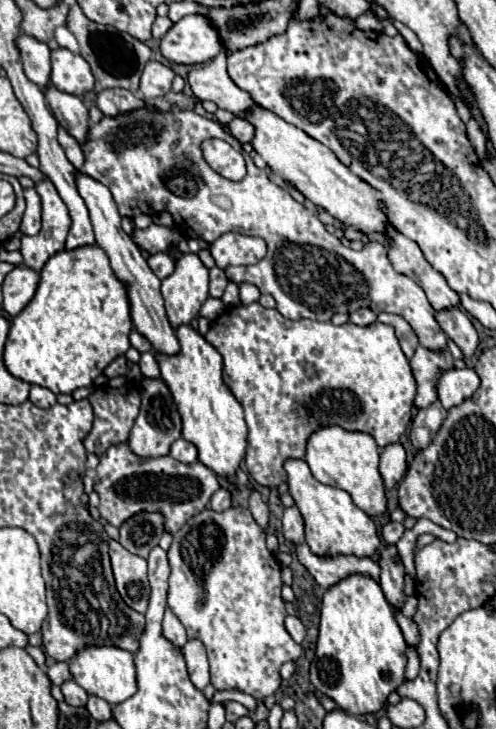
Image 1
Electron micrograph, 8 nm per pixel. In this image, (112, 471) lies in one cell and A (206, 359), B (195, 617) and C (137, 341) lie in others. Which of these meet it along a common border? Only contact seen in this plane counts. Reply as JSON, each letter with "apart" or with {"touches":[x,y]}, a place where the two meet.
{"A":{"touches":[208,468]},"B":{"touches":[189,517]},"C":"apart"}

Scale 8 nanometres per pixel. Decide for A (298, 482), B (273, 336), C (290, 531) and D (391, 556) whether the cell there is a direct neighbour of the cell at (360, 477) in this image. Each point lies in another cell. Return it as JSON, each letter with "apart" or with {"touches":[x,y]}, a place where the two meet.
{"A":{"touches":[337,488]},"B":{"touches":[343,428]},"C":"apart","D":"apart"}

